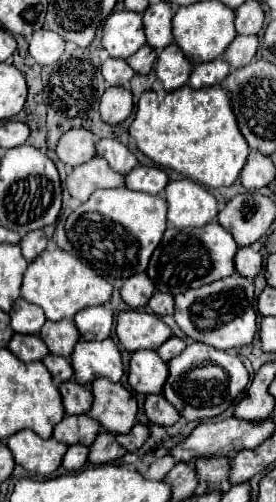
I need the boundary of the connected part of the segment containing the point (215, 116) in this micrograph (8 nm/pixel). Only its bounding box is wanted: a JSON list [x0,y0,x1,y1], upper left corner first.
[129,85,249,187]

